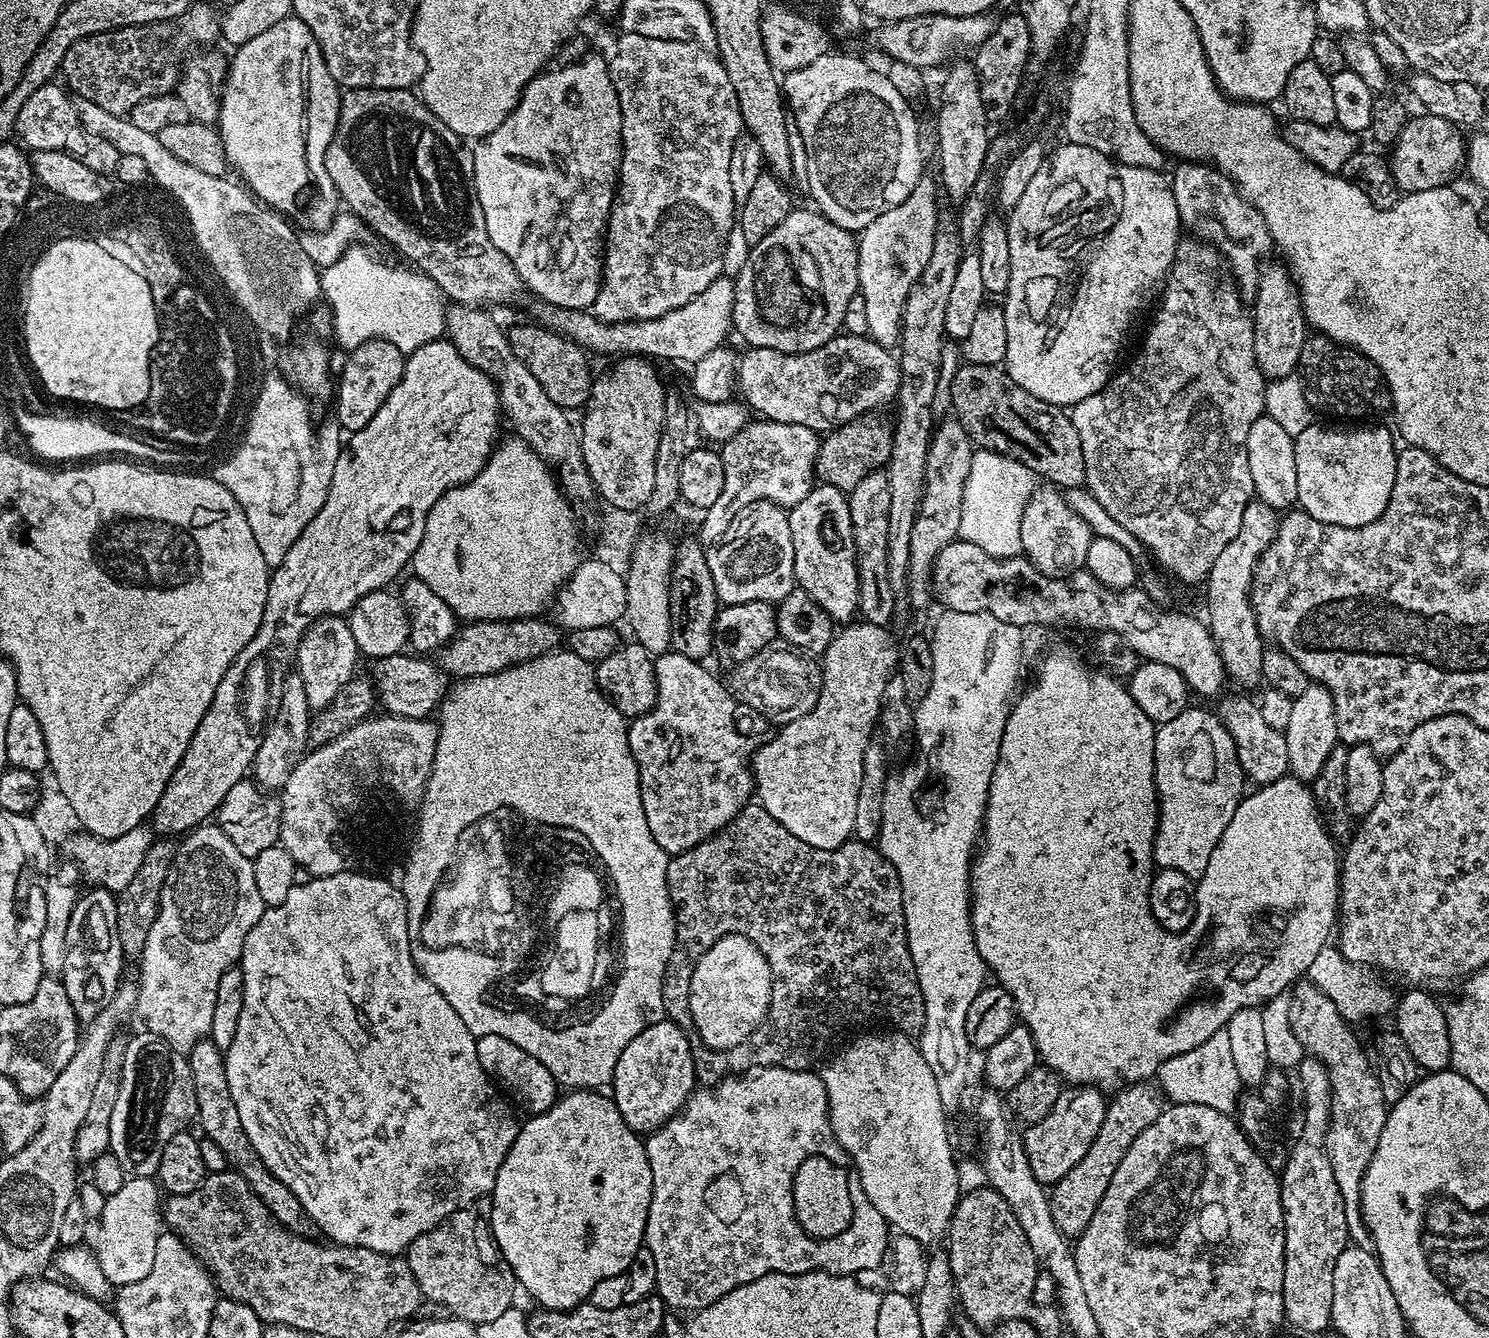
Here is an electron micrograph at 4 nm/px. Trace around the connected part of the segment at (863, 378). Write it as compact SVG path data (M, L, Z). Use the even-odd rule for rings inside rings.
M837 334L832 337L830 342L826 342L822 346L818 346L809 352L779 352L773 348L754 348L749 347L745 356L741 355L738 360L738 392L742 397L743 403L747 404L753 413L759 414L763 419L774 420L776 422L790 422L806 426L810 430L814 430L817 434L827 434L833 432L836 428L848 424L851 420L859 420L867 417L875 408L880 408L883 404L888 405L895 401L900 384L900 365L897 357L893 355L889 349L883 348L878 342L872 340L867 335L862 336L844 336L845 334Z

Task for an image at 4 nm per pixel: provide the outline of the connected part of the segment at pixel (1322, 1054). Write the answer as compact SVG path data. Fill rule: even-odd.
M1300 982L1295 985L1294 991L1291 993L1290 996L1290 1007L1288 1009L1288 1023L1291 1024L1292 1026L1292 1032L1296 1036L1296 1043L1299 1045L1301 1049L1305 1048L1307 1055L1311 1057L1313 1060L1320 1060L1322 1063L1324 1063L1324 1068L1328 1072L1328 1077L1330 1078L1330 1090L1332 1091L1332 1105L1330 1106L1330 1122L1328 1123L1328 1133L1326 1134L1326 1150L1328 1151L1328 1157L1330 1158L1330 1170L1334 1170L1334 1182L1338 1182L1338 1194L1342 1194L1342 1202L1344 1203L1344 1210L1346 1212L1346 1226L1348 1227L1348 1238L1349 1241L1355 1247L1357 1248L1366 1248L1366 1249L1371 1249L1372 1248L1372 1235L1370 1234L1370 1230L1366 1226L1366 1222L1364 1221L1364 1212L1360 1209L1360 1199L1362 1198L1362 1178L1366 1174L1366 1170L1370 1166L1370 1158L1374 1158L1374 1150L1378 1150L1378 1138L1382 1138L1382 1130L1386 1126L1386 1118L1388 1117L1388 1110L1389 1110L1389 1105L1384 1103L1384 1095L1382 1094L1382 1086L1380 1085L1380 1077L1377 1075L1377 1073L1374 1071L1374 1064L1373 1061L1370 1059L1368 1061L1368 1056L1366 1053L1364 1053L1364 1048L1362 1045L1360 1045L1360 1040L1358 1037L1355 1036L1354 1033L1352 1033L1352 1028L1353 1025L1349 1023L1349 1021L1345 1020L1344 1015L1341 1014L1341 1012L1338 1010L1338 1006L1334 1006L1334 1002L1330 999L1329 996L1326 994L1322 994L1322 990L1318 990L1315 986L1315 984L1311 982Z

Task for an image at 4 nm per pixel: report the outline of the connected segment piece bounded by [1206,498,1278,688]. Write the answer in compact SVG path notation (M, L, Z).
M1253 499L1242 510L1242 526L1232 541L1218 554L1214 566L1210 566L1206 577L1208 584L1208 616L1206 623L1211 630L1220 657L1224 663L1224 671L1229 681L1237 680L1240 684L1252 688L1262 680L1262 654L1266 641L1260 635L1256 625L1256 615L1252 610L1252 574L1261 553L1272 539L1276 537L1278 523L1277 509L1266 506L1266 502Z

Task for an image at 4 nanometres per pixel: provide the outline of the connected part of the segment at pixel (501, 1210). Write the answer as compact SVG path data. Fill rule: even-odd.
M572 1090L567 1094L561 1095L557 1099L556 1103L551 1104L544 1112L538 1112L527 1117L520 1125L520 1133L514 1138L514 1146L510 1146L510 1150L506 1154L506 1158L502 1162L502 1166L498 1170L498 1178L494 1182L490 1193L490 1199L492 1202L492 1237L496 1240L496 1247L500 1249L501 1256L504 1257L504 1263L509 1264L512 1267L512 1273L516 1275L517 1285L521 1289L524 1288L537 1300L539 1307L544 1310L551 1310L554 1312L566 1312L569 1308L577 1308L578 1305L585 1303L589 1299L588 1296L596 1287L599 1286L603 1280L612 1280L615 1276L623 1277L627 1273L629 1266L631 1266L631 1260L634 1258L636 1251L642 1247L644 1242L644 1231L646 1230L646 1218L648 1217L648 1211L650 1210L650 1198L652 1197L652 1164L648 1160L648 1155L644 1149L645 1141L641 1139L638 1133L626 1123L622 1118L622 1114L618 1110L615 1100L611 1095L605 1094L600 1090Z

